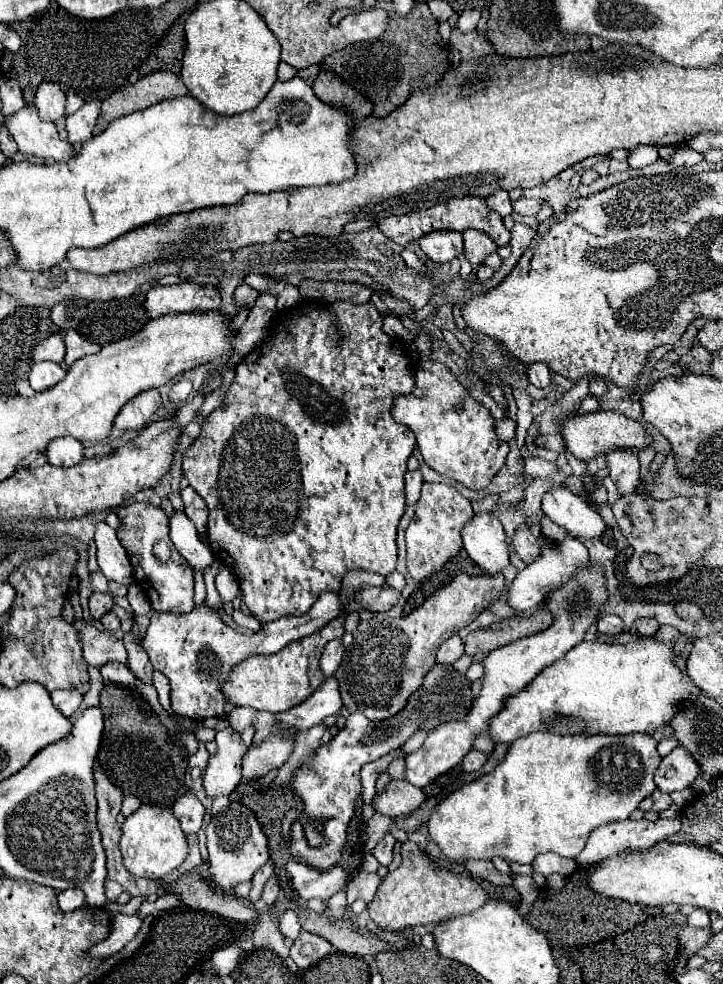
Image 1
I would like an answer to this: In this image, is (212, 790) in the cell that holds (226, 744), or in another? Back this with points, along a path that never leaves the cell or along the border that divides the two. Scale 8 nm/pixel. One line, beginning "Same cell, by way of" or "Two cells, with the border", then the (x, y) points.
Same cell, by way of (225, 767)

